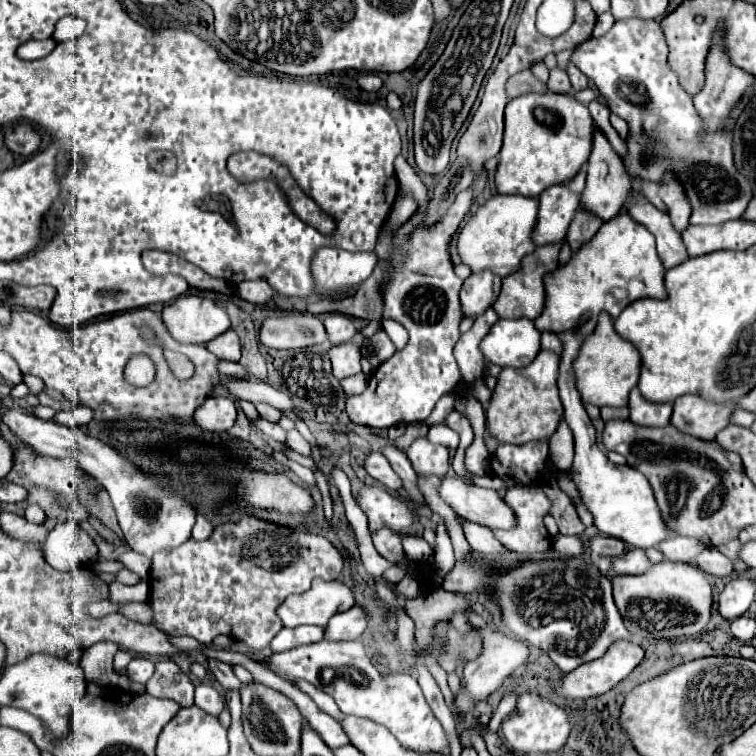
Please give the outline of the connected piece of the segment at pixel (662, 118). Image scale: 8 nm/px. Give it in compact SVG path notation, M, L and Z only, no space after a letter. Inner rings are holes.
M623 19L615 21L609 33L603 37L591 37L583 45L579 45L573 55L571 63L579 67L599 89L605 97L611 113L623 117L629 125L627 135L627 157L623 159L631 177L661 181L661 177L671 171L685 187L687 199L693 207L691 223L705 225L705 223L723 223L731 219L739 219L741 213L747 209L751 201L751 187L747 179L735 169L733 165L733 151L731 151L731 133L715 133L699 139L697 129L701 129L701 119L693 109L691 95L679 85L677 75L667 65L667 45L657 21L651 19Z

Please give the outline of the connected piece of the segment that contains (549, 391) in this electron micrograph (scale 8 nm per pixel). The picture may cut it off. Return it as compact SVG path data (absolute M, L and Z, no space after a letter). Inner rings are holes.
M539 351L535 361L525 369L501 369L489 407L485 409L489 435L499 443L513 445L549 439L557 431L563 417L563 405L557 391L557 373L559 355L553 351Z

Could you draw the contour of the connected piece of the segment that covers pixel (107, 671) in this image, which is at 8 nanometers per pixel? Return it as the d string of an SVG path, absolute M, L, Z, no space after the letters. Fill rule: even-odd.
M99 641L85 649L81 667L85 671L87 681L95 681L99 685L113 685L121 689L129 689L129 679L121 677L113 671L113 655L117 653L117 643Z

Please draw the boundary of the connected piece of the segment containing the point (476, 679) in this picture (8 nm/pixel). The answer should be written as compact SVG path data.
M467 611L465 617L469 619L469 623L473 625L473 629L481 635L481 641L483 641L483 649L479 653L477 659L469 661L465 665L465 671L463 671L463 685L461 685L461 691L459 695L455 697L455 703L459 707L461 713L467 713L475 703L479 703L481 699L485 699L487 695L491 695L493 691L499 689L499 685L503 683L505 677L509 677L519 665L527 663L529 659L529 647L519 641L519 639L511 639L499 631L491 631L489 625L483 623L483 617L481 615L475 615L475 611Z

